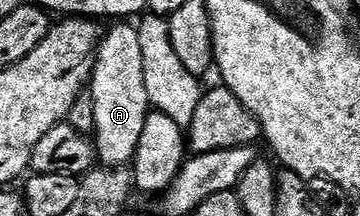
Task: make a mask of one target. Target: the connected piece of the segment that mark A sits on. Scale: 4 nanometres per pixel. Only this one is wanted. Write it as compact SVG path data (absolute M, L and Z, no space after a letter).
M113 23L110 29L104 30L101 44L97 47L97 59L93 62L93 75L91 78L91 96L93 98L93 128L91 130L91 141L95 146L95 157L105 167L125 167L133 161L140 143L140 135L143 133L145 116L150 112L151 106L144 87L142 50L139 48L139 35L137 25L133 23Z

